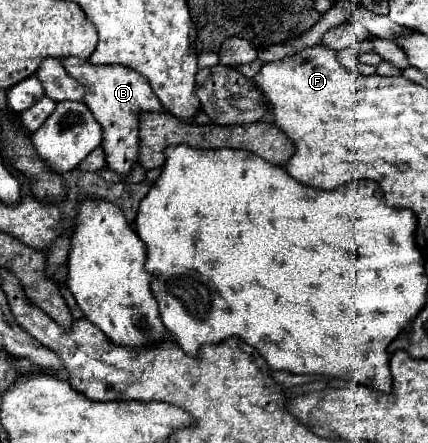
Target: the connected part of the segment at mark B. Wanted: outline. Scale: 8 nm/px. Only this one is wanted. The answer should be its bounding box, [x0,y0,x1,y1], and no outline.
[62,56,162,174]

